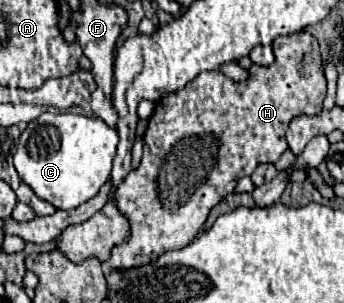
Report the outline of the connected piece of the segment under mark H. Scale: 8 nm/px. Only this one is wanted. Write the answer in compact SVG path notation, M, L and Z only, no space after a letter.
M308 31L274 39L276 61L270 67L252 65L246 83L234 83L224 73L200 73L186 89L162 97L148 119L144 133L144 155L136 171L128 173L116 189L114 201L118 211L130 223L130 235L112 249L110 267L128 269L158 259L164 251L188 245L204 227L212 207L216 207L228 193L230 185L244 175L252 175L260 163L276 163L286 151L286 129L300 117L314 117L322 111L326 97L326 77L318 41Z

